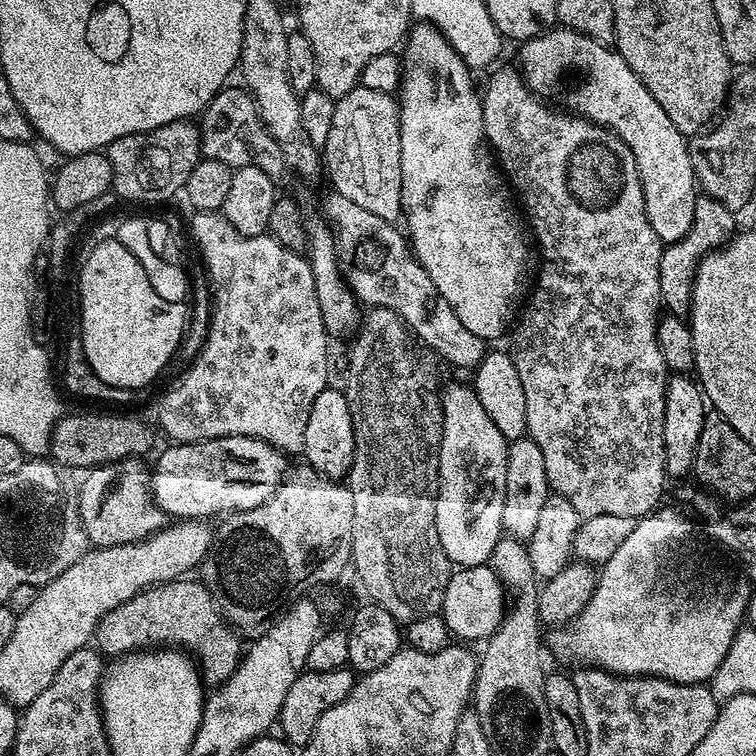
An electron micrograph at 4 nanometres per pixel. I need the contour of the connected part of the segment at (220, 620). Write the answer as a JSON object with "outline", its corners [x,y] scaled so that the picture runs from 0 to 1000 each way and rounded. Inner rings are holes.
{"outline":[[[239,765],[225,772],[209,772],[161,796],[161,802],[146,807],[130,823],[124,843],[126,856],[139,869],[157,870],[181,860],[237,854],[262,874],[271,906],[295,905],[312,890],[312,884],[317,880],[320,847],[286,803],[275,776],[263,766],[254,766]]]}

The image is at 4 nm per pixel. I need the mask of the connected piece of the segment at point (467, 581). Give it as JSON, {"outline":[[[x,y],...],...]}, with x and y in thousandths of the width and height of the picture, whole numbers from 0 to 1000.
{"outline":[[[634,746],[620,751],[604,750],[598,758],[595,770],[590,770],[590,786],[585,791],[581,813],[587,816],[587,825],[604,848],[644,848],[661,832],[669,808],[669,784],[661,771],[659,759],[646,746]]]}

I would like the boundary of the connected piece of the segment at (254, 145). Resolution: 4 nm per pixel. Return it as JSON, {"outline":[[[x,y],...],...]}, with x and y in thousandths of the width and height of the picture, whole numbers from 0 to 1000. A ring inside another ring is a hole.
{"outline":[[[317,114],[307,115],[292,116],[263,155],[265,198],[269,210],[294,214],[308,225],[336,220],[360,238],[374,239],[374,233],[384,228],[384,213],[376,204],[376,194],[354,176],[354,168],[344,160],[332,122]]]}

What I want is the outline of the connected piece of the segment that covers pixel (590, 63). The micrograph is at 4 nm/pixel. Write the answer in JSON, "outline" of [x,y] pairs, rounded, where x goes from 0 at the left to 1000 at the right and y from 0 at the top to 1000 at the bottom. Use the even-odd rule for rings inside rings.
{"outline":[[[731,34],[714,48],[704,53],[692,54],[687,60],[688,85],[693,110],[716,130],[742,127],[745,142],[755,146],[761,152],[813,175],[815,181],[839,204],[839,214],[844,220],[844,230],[852,253],[854,267],[854,288],[860,288],[860,299],[865,299],[865,310],[878,323],[897,320],[897,315],[907,315],[907,304],[913,304],[913,294],[918,294],[918,267],[923,258],[923,245],[918,220],[913,214],[910,202],[911,181],[886,161],[881,146],[865,135],[865,124],[854,119],[852,110],[833,93],[833,87],[815,67],[813,62],[803,57],[780,50],[775,45],[765,45],[759,40],[745,34]]]}

